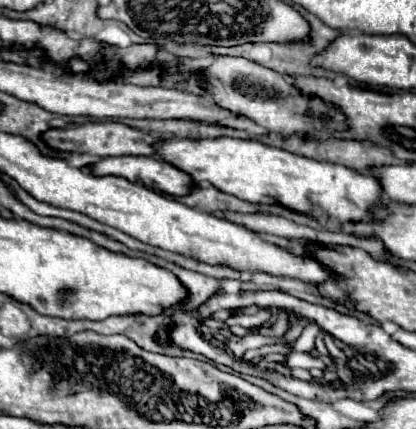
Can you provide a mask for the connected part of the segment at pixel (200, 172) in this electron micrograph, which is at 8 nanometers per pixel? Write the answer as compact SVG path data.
M162 138L154 144L156 156L186 172L194 182L210 182L214 188L248 202L282 204L312 218L332 218L346 224L352 220L372 220L370 208L382 202L382 188L376 178L344 168L340 164L316 162L292 152L240 138Z

